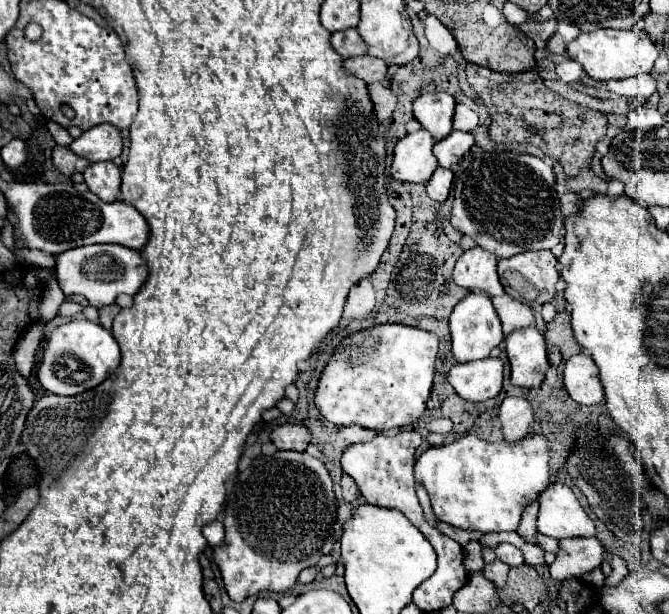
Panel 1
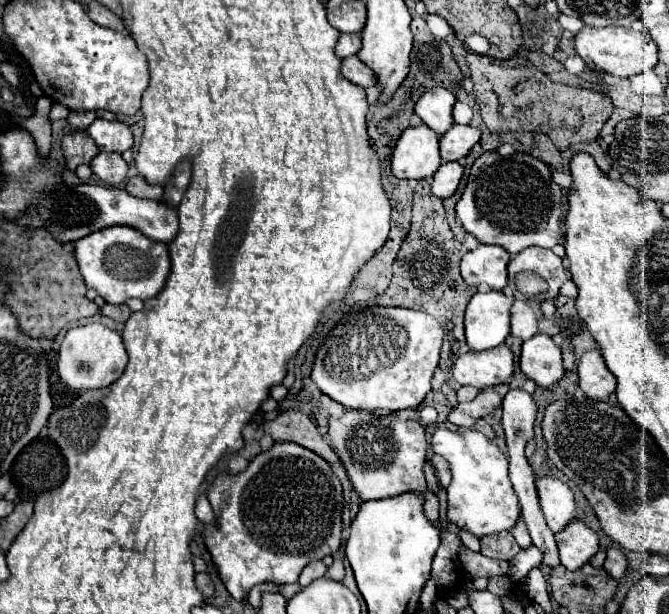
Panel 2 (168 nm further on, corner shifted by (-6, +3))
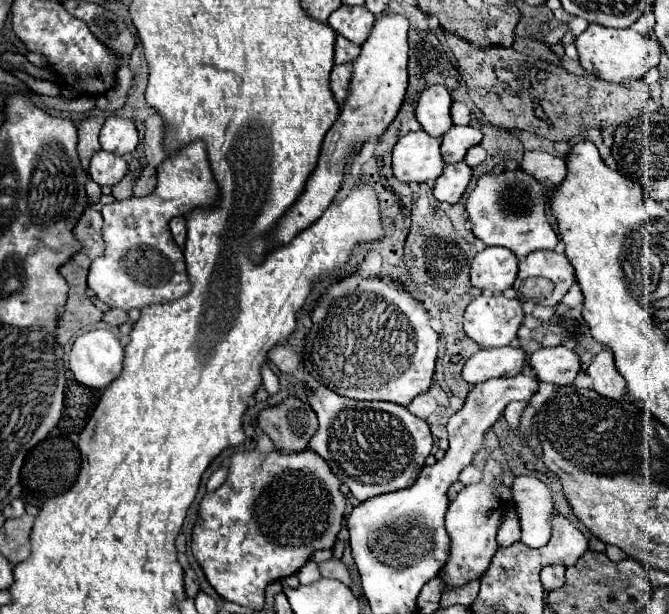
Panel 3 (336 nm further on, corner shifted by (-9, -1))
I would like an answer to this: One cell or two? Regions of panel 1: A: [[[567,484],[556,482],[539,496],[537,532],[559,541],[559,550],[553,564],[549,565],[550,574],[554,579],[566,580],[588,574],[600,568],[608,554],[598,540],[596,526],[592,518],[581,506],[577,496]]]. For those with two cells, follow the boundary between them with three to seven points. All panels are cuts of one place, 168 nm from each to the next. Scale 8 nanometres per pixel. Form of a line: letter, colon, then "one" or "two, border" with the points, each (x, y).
A: two, border (595, 537), (571, 537), (559, 541)

